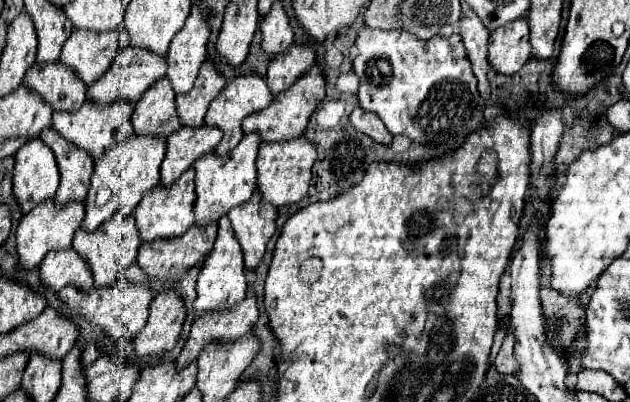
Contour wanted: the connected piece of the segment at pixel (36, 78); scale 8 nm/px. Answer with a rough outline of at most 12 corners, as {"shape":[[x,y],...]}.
{"shape":[[35,61],[23,83],[55,111],[77,111],[87,85],[61,61]]}

